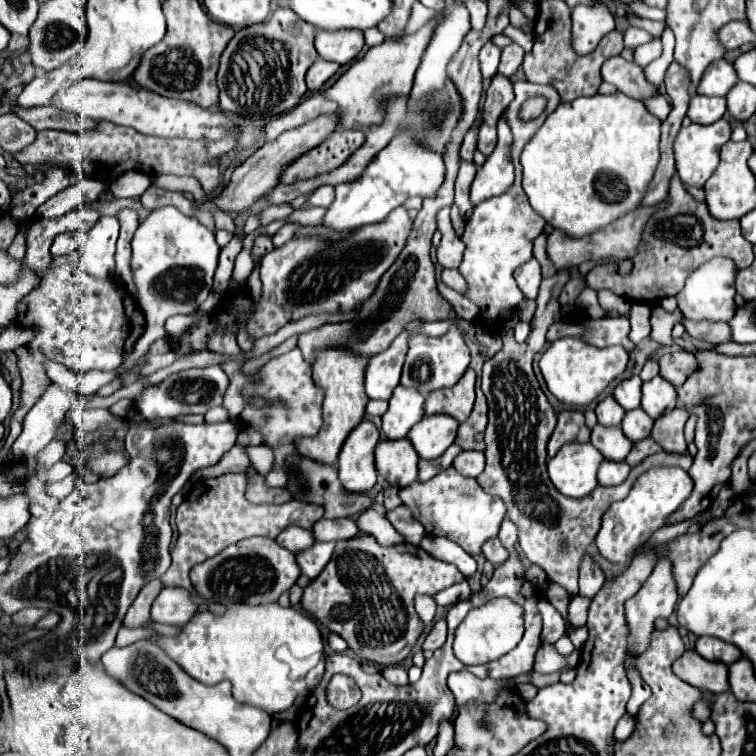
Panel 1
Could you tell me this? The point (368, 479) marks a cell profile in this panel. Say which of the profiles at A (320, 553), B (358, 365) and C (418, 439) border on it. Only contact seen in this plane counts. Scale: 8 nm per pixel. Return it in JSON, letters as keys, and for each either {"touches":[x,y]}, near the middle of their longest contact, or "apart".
{"A":"apart","B":{"touches":[346,437]},"C":"apart"}

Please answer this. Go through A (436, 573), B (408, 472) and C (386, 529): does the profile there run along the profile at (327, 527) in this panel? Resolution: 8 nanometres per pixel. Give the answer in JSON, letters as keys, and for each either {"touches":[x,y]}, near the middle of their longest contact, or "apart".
{"A":{"touches":[348,539]},"B":"apart","C":{"touches":[357,525]}}

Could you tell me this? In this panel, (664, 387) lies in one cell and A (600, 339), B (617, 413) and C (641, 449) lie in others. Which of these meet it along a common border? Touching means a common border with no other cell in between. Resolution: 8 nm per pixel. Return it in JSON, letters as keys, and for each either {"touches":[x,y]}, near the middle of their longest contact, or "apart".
{"A":"apart","B":"apart","C":"apart"}

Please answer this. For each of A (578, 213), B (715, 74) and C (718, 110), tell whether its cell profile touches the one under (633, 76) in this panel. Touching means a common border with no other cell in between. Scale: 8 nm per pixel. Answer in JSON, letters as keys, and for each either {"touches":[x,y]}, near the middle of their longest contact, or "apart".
{"A":{"touches":[628,96]},"B":"apart","C":"apart"}

